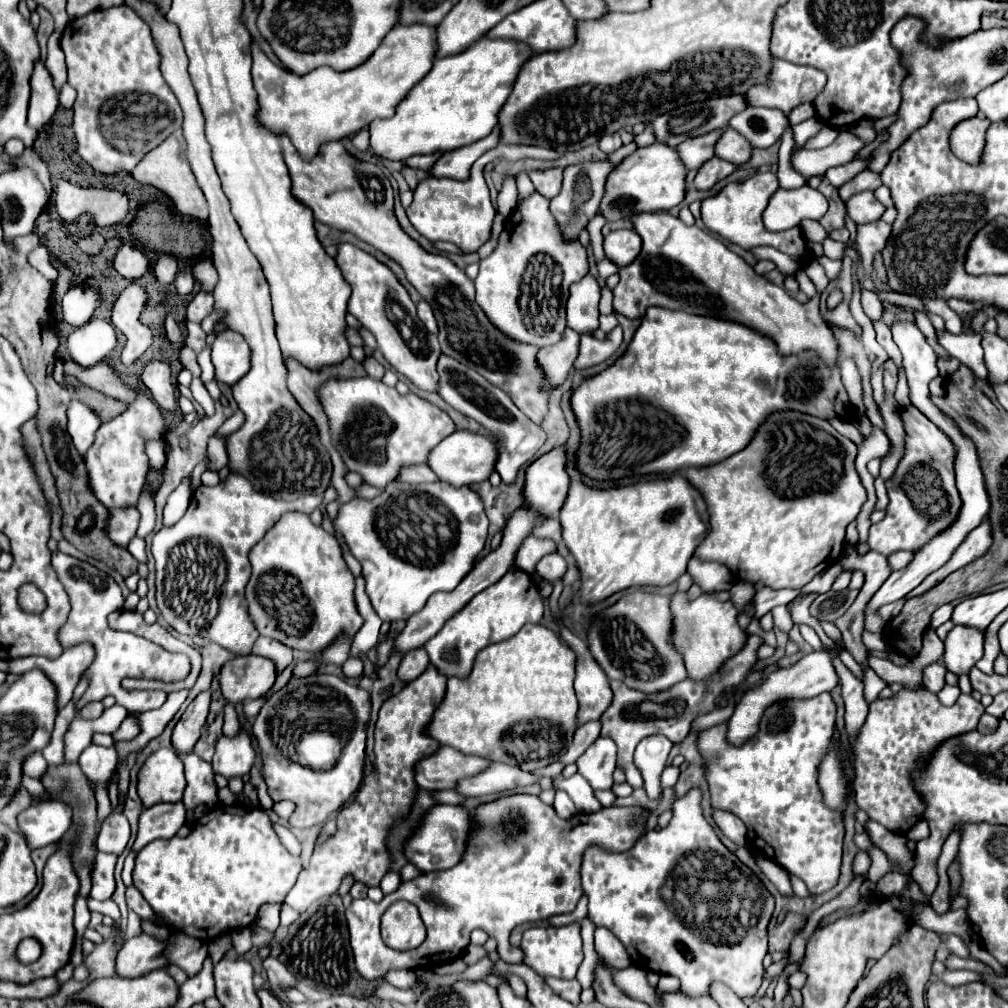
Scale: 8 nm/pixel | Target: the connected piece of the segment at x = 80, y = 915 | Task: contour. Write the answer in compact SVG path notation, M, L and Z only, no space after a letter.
M79 896L77 898L77 904L75 904L75 930L77 930L77 938L79 940L83 940L83 932L89 926L89 918L91 918L91 914L89 914L87 902Z

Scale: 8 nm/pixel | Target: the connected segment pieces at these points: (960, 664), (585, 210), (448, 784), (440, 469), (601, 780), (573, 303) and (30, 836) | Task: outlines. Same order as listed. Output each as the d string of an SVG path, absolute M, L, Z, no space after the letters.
M955 626L945 638L943 666L961 676L967 674L983 656L983 632L975 628Z
M587 162L587 164L577 164L569 166L563 172L563 188L559 196L555 196L549 204L551 214L555 216L555 222L559 224L559 232L565 240L575 240L579 238L581 230L587 228L589 220L599 212L599 200L603 198L603 186L605 180L611 172L611 164L605 162Z
M443 746L437 754L421 760L415 766L415 782L423 790L453 790L461 778L471 778L491 760L479 756L467 756L451 746Z
M457 430L451 436L447 436L435 450L431 450L427 464L433 468L433 472L447 484L453 486L469 486L483 480L489 480L491 472L495 470L497 460L497 444L491 438L485 438L481 434L473 434L467 430Z
M597 738L579 758L577 772L587 778L593 790L609 790L613 786L613 770L617 764L617 748L611 738Z
M591 274L571 286L567 300L567 328L577 334L593 334L599 328L599 290L601 286Z
M61 800L31 804L17 816L19 832L31 850L55 844L71 826L71 806Z

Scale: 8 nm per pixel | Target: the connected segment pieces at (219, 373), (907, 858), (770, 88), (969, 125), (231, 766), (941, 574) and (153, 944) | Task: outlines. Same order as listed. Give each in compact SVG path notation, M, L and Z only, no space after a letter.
M225 330L213 342L211 362L215 366L215 378L219 382L225 382L225 384L233 386L249 370L251 348L239 332Z
M869 820L865 824L865 832L867 832L871 844L875 848L879 848L881 852L885 852L889 862L893 862L897 866L897 872L909 876L909 872L915 866L915 854L907 848L907 838L903 834L889 832L887 828L883 828L881 824L877 824L873 820Z
M775 58L775 64L771 68L771 76L767 76L767 84L755 84L753 88L747 90L747 104L749 106L767 106L767 108L777 108L781 110L785 116L789 116L789 112L805 102L811 102L823 88L825 88L827 76L811 66L795 66L791 62L779 60Z
M969 118L959 122L951 132L951 150L953 154L969 164L979 164L985 148L985 132L989 128L989 120Z
M245 730L239 732L235 738L221 736L217 746L215 746L215 756L213 756L213 770L221 776L235 778L235 776L245 776L255 760L255 750L251 746L251 738Z
M985 520L985 522L979 524L979 528L975 528L973 532L969 532L969 536L965 538L965 542L957 548L955 556L953 556L943 568L939 568L937 572L929 574L913 592L909 592L909 594L905 596L905 600L915 598L915 596L919 596L919 594L923 594L923 592L929 592L929 590L931 590L935 584L939 584L945 576L949 576L949 574L955 572L957 568L963 568L965 564L973 562L975 558L983 556L989 546L991 546L991 528L989 528L989 522Z
M145 932L125 940L117 954L117 974L123 978L135 978L151 970L167 968L169 962L165 958L165 946L167 944L163 940L157 940Z

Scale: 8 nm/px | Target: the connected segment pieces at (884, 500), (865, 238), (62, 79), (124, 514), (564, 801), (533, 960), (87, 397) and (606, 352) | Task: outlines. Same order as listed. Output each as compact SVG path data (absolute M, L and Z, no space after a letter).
M877 476L874 479L874 486L875 486L876 497L877 497L875 510L886 509L889 503L889 498L888 498L887 491L884 485L884 481L880 476Z
M873 222L857 226L857 250L867 277L870 277L875 254L883 252L883 244L887 244L887 236L891 236L891 224Z
M59 26L54 32L53 36L49 38L49 54L47 54L47 60L45 60L45 66L47 70L51 72L53 80L55 80L55 88L61 90L61 86L67 82L67 67L65 63L65 56L63 56L63 50L61 50L61 36L63 29Z
M117 508L117 510L109 510L109 512L111 512L109 528L107 528L109 538L119 546L127 546L139 526L137 508Z
M557 790L555 792L555 804L553 804L553 808L555 808L555 812L561 816L561 818L571 818L575 812L577 812L577 808L575 808L575 804L571 802L571 798L563 792L563 790Z
M569 924L563 928L529 928L523 934L521 950L523 950L523 964L533 968L537 974L571 980L571 978L575 978L577 968L583 960L579 924Z
M93 388L77 390L77 392L79 392L79 398L99 414L101 422L107 422L107 420L119 416L127 408L125 402L119 402L119 400L115 400L111 396L103 396L101 392L95 392Z
M619 326L613 332L609 332L609 340L605 340L605 342L601 342L593 336L581 336L579 356L575 360L575 368L583 370L583 368L591 368L591 366L601 364L619 348L621 340L623 340L623 334L621 334Z

